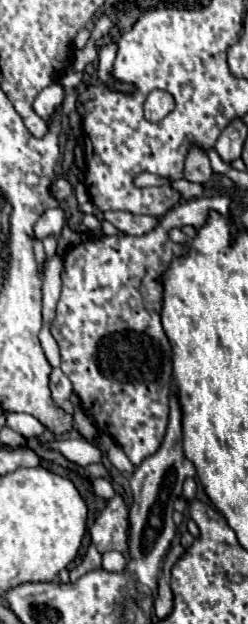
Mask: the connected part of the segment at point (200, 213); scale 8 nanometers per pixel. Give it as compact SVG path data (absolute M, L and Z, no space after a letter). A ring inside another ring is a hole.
M226 190L224 194L208 196L208 198L192 198L184 204L174 206L166 216L158 220L158 226L144 234L144 236L128 236L128 234L114 234L102 236L92 242L82 242L74 246L64 256L64 274L62 274L62 294L56 306L56 316L50 324L50 332L60 346L62 354L62 372L70 378L74 392L80 396L82 406L90 412L96 422L96 428L108 434L114 442L122 446L128 460L138 466L144 458L152 456L164 440L166 426L168 426L168 396L170 396L170 376L172 376L172 362L168 360L168 338L162 330L160 318L150 316L144 308L142 298L142 278L146 272L146 260L150 266L168 266L174 254L182 254L182 244L174 244L168 238L168 230L174 226L184 224L198 224L206 222L208 210L218 210L226 214L230 208L232 192Z

